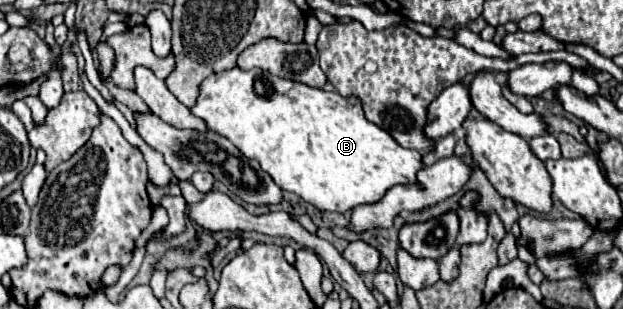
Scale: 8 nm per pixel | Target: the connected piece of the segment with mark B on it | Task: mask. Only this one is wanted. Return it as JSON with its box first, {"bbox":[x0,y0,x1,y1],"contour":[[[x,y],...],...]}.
{"bbox":[192,66,424,212],"contour":[[[236,66],[208,76],[200,86],[192,114],[202,118],[210,130],[228,138],[246,158],[258,160],[282,190],[298,194],[322,212],[346,212],[360,204],[374,204],[396,184],[416,184],[416,174],[424,168],[418,150],[402,148],[386,130],[364,118],[362,104],[356,96],[344,98],[338,92],[310,88],[260,68],[240,70]]]}

